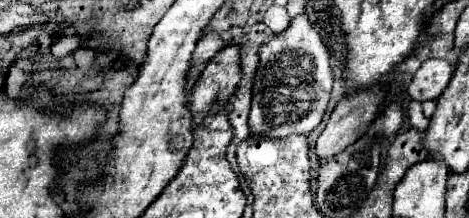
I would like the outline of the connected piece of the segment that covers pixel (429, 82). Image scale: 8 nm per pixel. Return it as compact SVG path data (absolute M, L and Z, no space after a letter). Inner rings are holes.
M427 60L411 80L407 92L417 102L437 100L453 76L453 66L447 60Z

